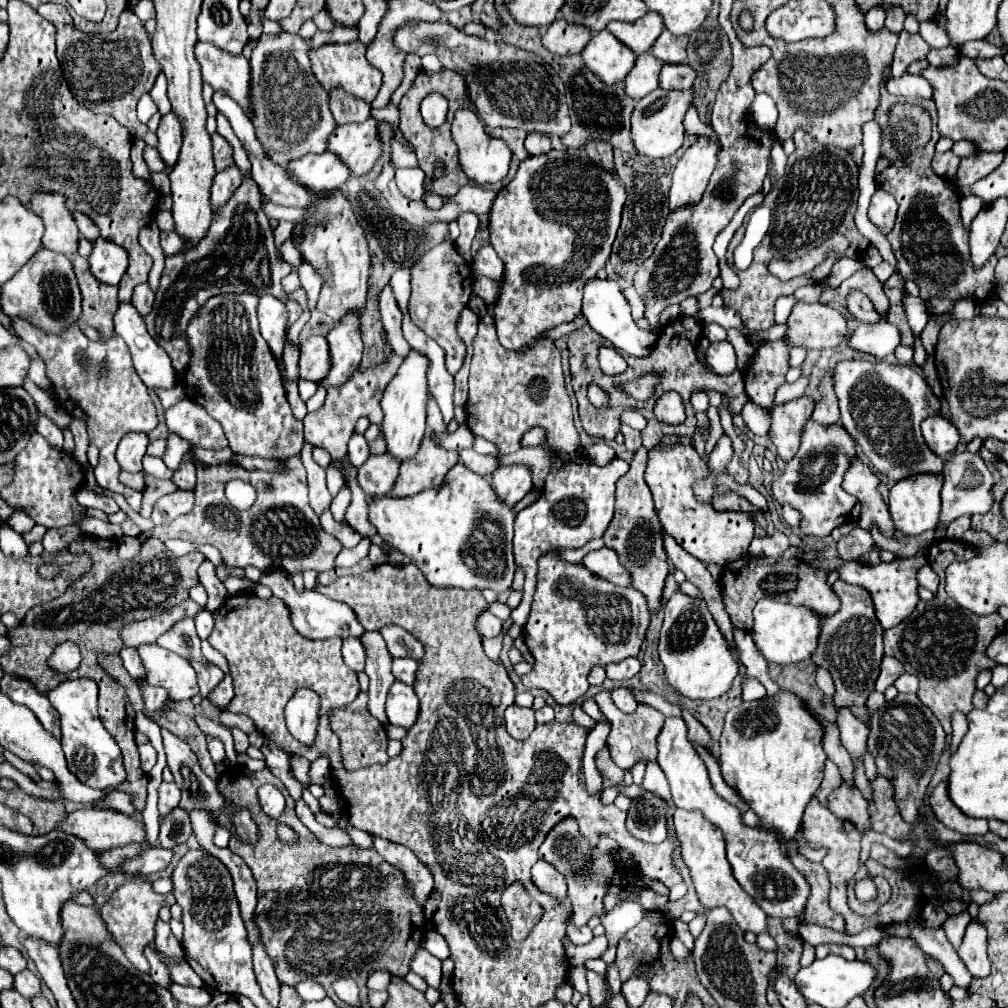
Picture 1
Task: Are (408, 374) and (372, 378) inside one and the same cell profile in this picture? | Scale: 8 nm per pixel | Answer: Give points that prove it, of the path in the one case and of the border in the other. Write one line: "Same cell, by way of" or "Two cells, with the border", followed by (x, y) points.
Two cells, with the border (380, 424), (384, 417), (380, 404), (384, 390), (399, 372), (404, 358)

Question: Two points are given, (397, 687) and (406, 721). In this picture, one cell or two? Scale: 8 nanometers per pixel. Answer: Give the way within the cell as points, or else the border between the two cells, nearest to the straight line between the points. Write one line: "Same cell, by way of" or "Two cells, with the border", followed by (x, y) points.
Same cell, by way of (410, 693)

